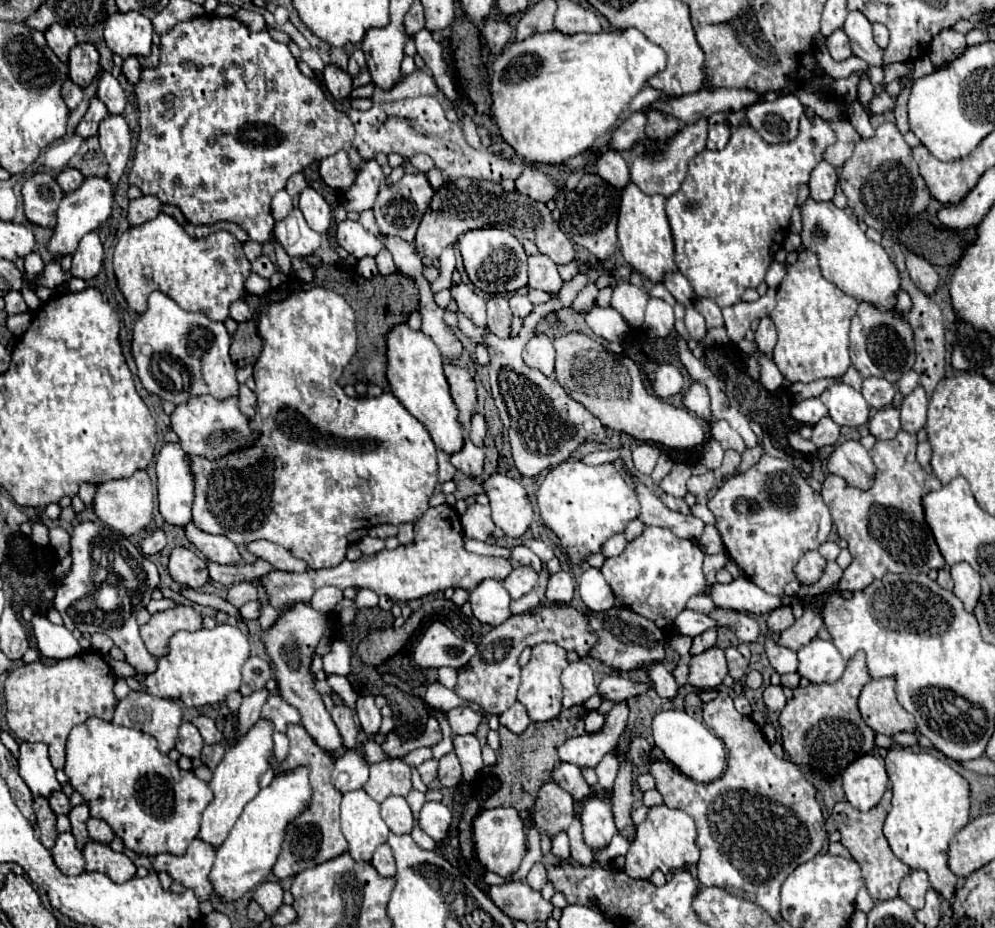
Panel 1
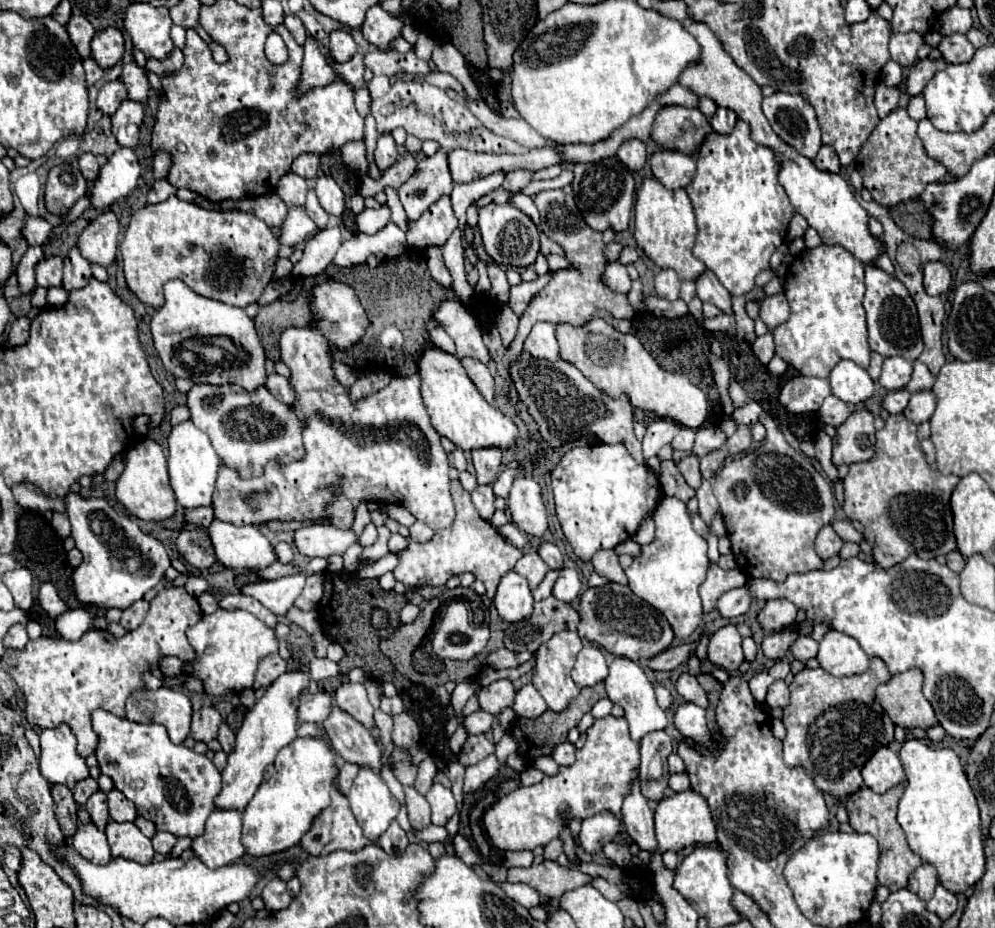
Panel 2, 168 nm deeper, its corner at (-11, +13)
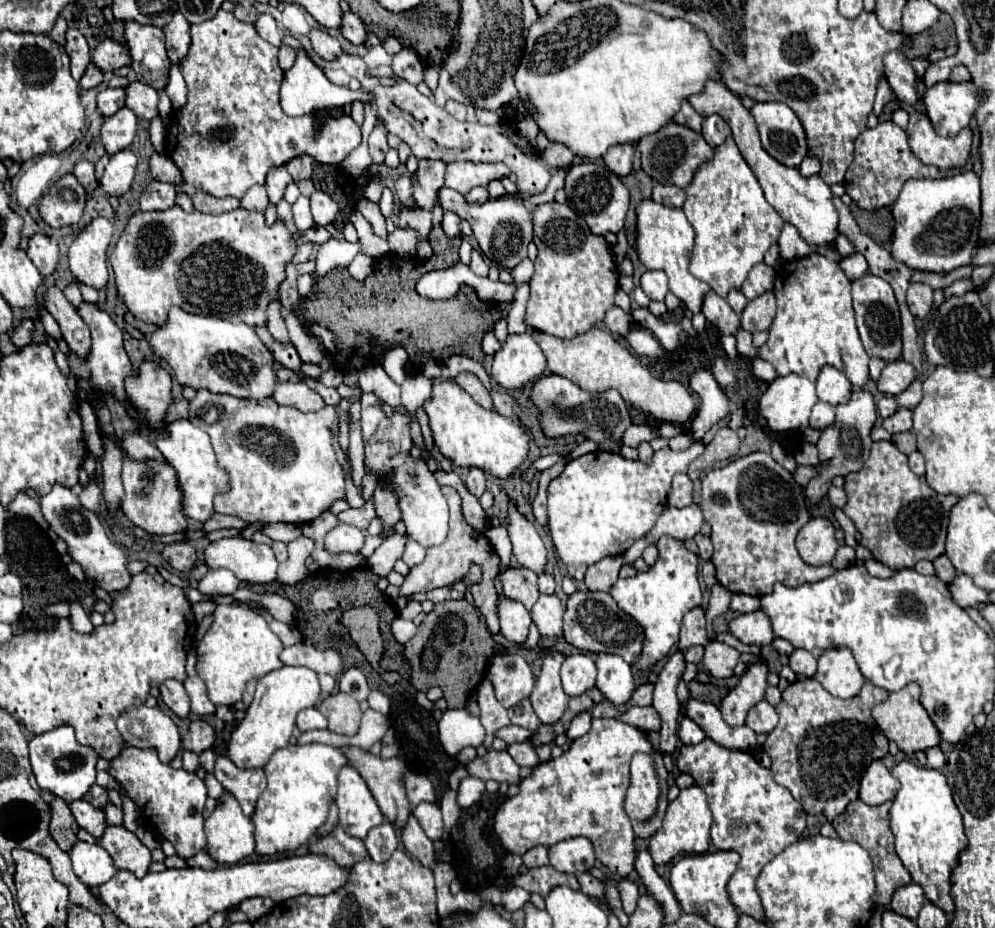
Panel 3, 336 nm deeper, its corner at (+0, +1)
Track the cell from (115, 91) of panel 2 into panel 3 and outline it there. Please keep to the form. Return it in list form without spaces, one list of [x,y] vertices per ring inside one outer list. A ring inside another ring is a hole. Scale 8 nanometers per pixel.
[[[105,88],[99,92],[97,106],[103,116],[113,116],[119,108],[125,106],[125,90],[123,88]]]

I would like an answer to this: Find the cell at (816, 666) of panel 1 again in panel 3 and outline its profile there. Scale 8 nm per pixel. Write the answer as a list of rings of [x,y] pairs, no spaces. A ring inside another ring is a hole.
[[[849,648],[827,650],[819,658],[815,680],[819,680],[821,686],[837,698],[853,698],[865,684],[865,676]]]

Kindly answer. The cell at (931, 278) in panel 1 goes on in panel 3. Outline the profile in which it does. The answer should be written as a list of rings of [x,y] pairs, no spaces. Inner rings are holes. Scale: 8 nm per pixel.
[[[909,284],[907,304],[913,316],[925,318],[933,306],[933,288],[927,284]]]

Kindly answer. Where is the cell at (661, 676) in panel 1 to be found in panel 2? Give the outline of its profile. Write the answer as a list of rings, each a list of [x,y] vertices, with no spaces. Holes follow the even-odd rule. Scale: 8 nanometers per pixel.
[[[684,672],[684,674],[680,674],[680,676],[678,676],[678,680],[676,680],[676,684],[674,684],[674,686],[676,686],[678,694],[680,694],[680,696],[684,696],[688,702],[694,702],[694,704],[698,704],[698,706],[702,706],[702,708],[706,708],[706,706],[708,706],[706,692],[700,688],[700,684],[698,684],[696,676],[692,676],[692,674]]]

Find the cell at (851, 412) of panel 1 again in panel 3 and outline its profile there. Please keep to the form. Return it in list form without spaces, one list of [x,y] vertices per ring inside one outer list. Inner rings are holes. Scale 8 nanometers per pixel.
[[[823,366],[817,376],[817,396],[823,402],[829,402],[833,406],[849,400],[849,390],[853,390],[851,382],[845,378],[845,374],[833,366]]]

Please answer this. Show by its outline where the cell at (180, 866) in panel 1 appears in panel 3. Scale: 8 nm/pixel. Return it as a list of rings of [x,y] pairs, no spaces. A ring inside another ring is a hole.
[[[223,792],[217,808],[205,820],[209,854],[223,864],[237,864],[255,850],[255,828],[243,816],[239,802],[231,792]]]

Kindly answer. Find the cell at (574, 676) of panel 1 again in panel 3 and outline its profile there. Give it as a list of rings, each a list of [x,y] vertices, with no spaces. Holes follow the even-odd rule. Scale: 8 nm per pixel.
[[[571,654],[565,658],[561,666],[561,680],[563,680],[563,690],[569,696],[579,696],[585,690],[593,688],[595,678],[597,678],[597,666],[593,656]]]

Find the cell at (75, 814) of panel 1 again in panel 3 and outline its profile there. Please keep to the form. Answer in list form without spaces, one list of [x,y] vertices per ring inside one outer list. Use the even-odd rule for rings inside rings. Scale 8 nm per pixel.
[[[73,800],[69,806],[71,806],[71,812],[73,812],[77,824],[83,830],[87,830],[95,838],[103,836],[103,832],[107,828],[107,824],[105,824],[105,812],[103,810],[91,806],[87,800]]]

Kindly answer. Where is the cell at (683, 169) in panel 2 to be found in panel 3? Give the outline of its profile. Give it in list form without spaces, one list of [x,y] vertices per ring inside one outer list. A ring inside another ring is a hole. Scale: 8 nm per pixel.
[[[657,184],[653,188],[653,200],[671,208],[681,208],[685,202],[685,190],[671,184]]]

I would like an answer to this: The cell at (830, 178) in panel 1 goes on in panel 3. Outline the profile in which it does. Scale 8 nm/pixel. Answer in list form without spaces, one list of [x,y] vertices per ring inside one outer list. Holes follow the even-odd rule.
[[[807,156],[807,158],[801,162],[801,166],[799,166],[799,172],[801,172],[803,176],[815,176],[815,174],[819,174],[819,170],[821,170],[821,164],[819,164],[819,160],[813,158],[813,156]]]

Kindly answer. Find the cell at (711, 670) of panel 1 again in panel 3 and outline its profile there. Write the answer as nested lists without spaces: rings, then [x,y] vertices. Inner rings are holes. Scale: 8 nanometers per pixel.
[[[711,642],[705,646],[703,666],[707,672],[711,672],[715,678],[731,678],[733,670],[739,662],[739,652],[725,642]]]

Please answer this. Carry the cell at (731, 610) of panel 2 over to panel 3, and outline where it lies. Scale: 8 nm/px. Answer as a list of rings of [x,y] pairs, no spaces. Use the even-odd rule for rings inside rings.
[[[733,594],[733,600],[731,600],[731,610],[735,612],[755,612],[759,610],[761,604],[759,604],[759,598],[755,596],[747,596],[747,594]]]

